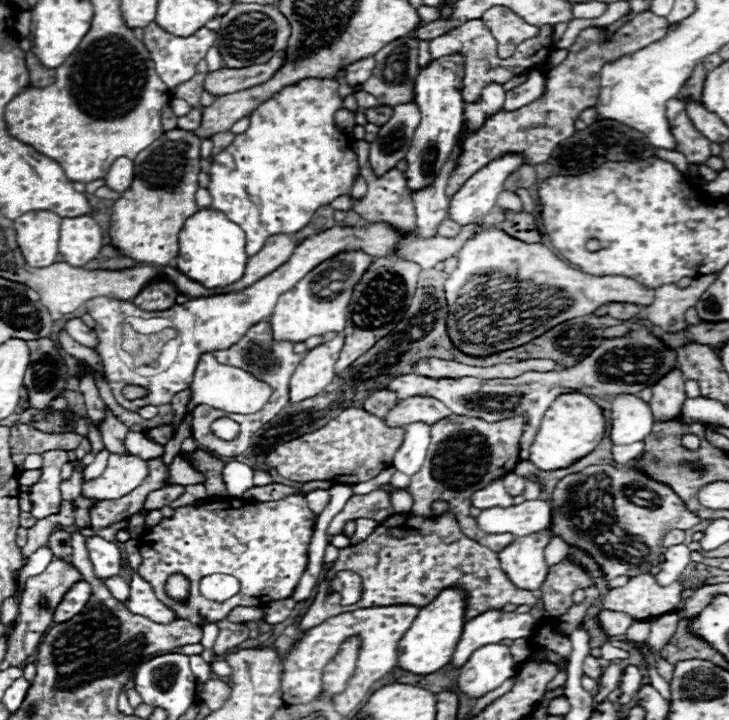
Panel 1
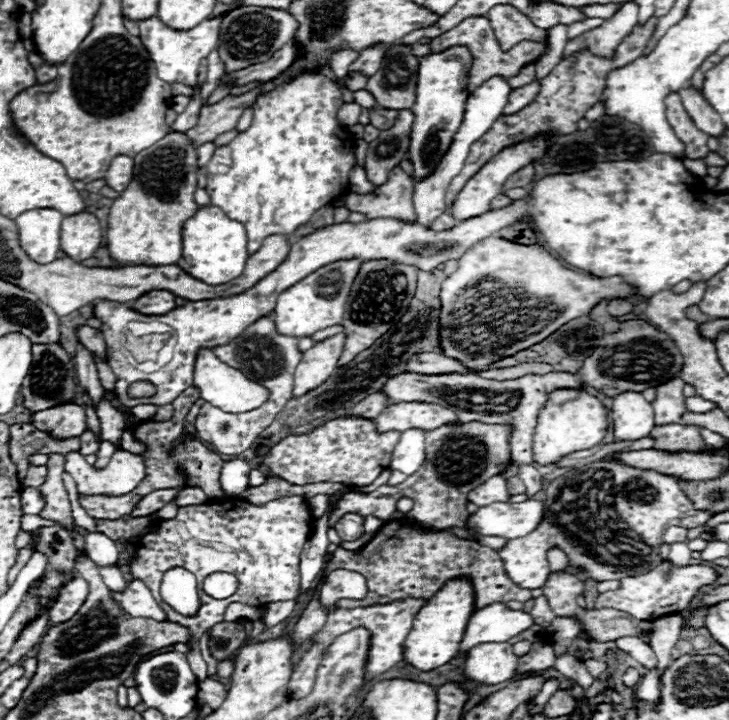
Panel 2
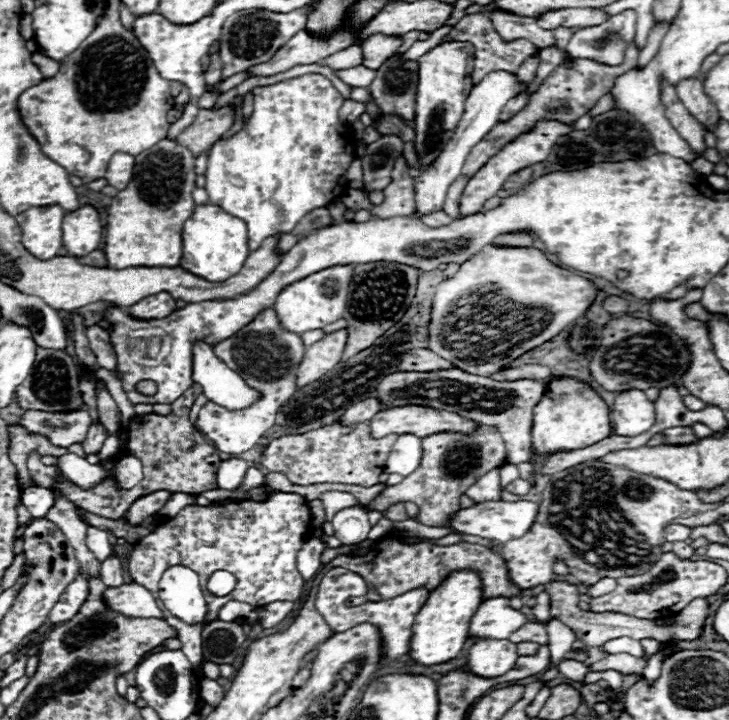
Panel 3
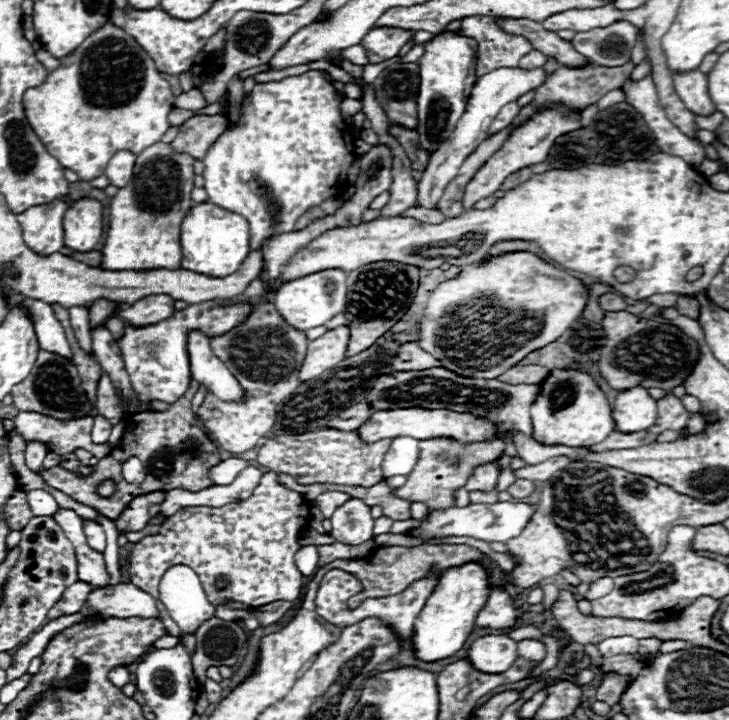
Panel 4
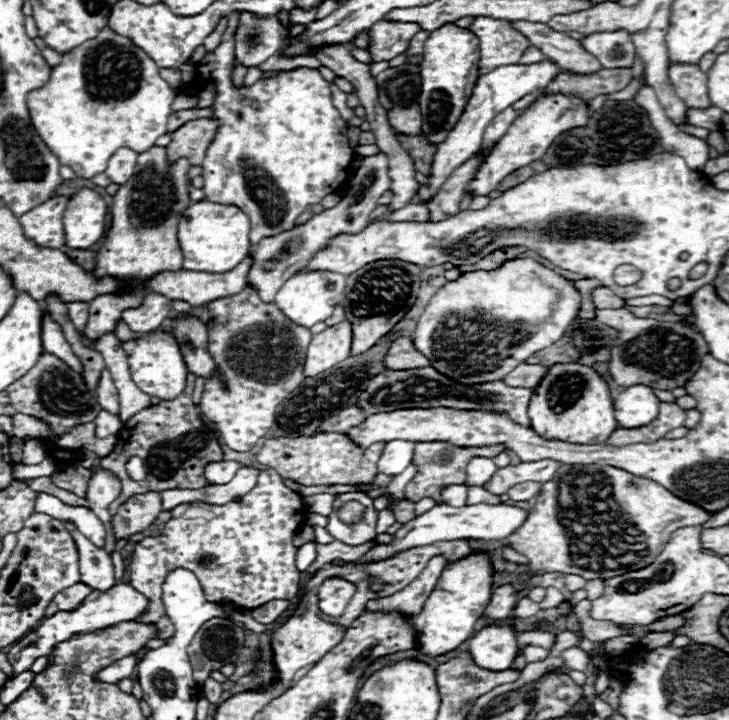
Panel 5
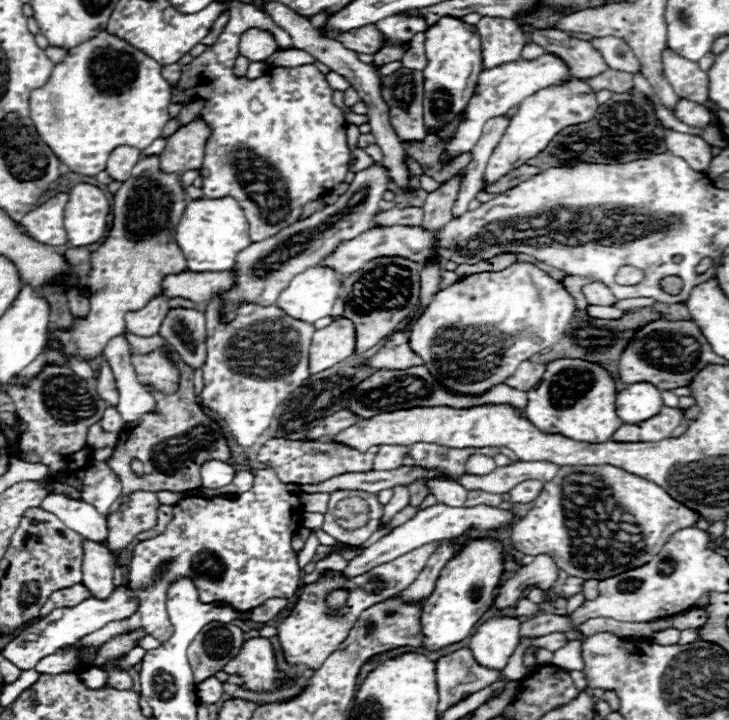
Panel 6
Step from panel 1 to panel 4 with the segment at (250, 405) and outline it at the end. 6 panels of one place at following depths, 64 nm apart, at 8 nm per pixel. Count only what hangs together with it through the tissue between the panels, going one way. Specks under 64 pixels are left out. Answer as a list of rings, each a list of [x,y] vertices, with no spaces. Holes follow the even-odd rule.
[[[194,330],[188,336],[188,354],[190,354],[190,372],[196,382],[200,382],[208,392],[224,402],[240,402],[244,400],[244,388],[240,382],[228,372],[222,360],[212,354],[208,338]]]

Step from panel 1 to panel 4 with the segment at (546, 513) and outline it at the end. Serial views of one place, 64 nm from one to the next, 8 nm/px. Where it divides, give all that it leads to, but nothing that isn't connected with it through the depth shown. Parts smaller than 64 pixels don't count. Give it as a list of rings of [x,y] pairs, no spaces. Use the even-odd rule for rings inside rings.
[[[496,502],[496,504],[470,504],[466,508],[448,508],[434,512],[428,520],[420,520],[420,528],[414,530],[418,538],[444,538],[444,536],[470,536],[486,542],[506,542],[520,536],[530,522],[536,506],[524,502]]]

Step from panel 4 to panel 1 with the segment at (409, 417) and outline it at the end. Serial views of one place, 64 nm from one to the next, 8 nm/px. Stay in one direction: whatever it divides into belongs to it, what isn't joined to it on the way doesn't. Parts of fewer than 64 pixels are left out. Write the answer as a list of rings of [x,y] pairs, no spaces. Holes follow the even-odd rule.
[[[414,396],[408,400],[400,400],[386,416],[392,426],[406,426],[412,422],[436,424],[438,420],[450,416],[450,410],[440,404],[440,400],[432,396]]]

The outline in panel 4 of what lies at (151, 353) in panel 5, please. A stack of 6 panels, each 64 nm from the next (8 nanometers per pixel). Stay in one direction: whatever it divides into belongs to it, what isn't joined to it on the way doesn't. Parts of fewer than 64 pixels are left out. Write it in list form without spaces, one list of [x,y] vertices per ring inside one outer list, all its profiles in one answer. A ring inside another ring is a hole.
[[[208,302],[208,304],[192,304],[180,312],[174,312],[174,316],[170,316],[168,320],[162,320],[160,324],[152,324],[152,326],[144,326],[144,328],[132,328],[130,324],[124,326],[124,336],[120,340],[116,340],[120,352],[122,352],[122,360],[126,366],[126,372],[130,376],[130,384],[132,390],[136,392],[140,402],[150,402],[150,400],[160,400],[160,402],[176,402],[190,386],[190,358],[188,358],[188,334],[192,330],[200,330],[204,332],[208,338],[210,336],[224,336],[224,332],[230,332],[234,326],[242,324],[252,312],[252,304],[250,302],[240,302],[240,304],[232,304],[232,306],[222,306],[218,302]],[[144,340],[158,340],[160,342],[160,350],[156,352],[158,358],[156,360],[140,360],[136,356],[136,342],[144,342]]]

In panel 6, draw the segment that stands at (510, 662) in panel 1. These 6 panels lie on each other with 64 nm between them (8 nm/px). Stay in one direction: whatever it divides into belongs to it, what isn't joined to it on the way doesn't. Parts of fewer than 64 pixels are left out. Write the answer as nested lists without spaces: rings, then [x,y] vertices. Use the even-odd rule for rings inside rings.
[[[500,616],[484,622],[470,638],[470,650],[474,660],[490,670],[502,670],[520,640],[518,618]]]

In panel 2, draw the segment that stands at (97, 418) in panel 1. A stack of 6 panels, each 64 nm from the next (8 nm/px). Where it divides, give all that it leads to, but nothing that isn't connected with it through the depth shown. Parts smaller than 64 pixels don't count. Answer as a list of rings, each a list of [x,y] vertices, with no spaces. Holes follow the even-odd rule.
[[[78,344],[76,346],[76,356],[74,356],[74,362],[76,362],[76,374],[78,374],[78,384],[80,388],[90,396],[92,400],[92,406],[96,408],[98,402],[102,400],[102,394],[104,394],[104,388],[98,380],[98,372],[96,372],[96,364],[90,356],[90,352]]]

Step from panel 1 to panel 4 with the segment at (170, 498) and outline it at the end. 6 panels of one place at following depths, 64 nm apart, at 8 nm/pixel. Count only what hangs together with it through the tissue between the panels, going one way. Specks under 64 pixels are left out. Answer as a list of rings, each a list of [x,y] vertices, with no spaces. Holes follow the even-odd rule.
[[[150,492],[146,496],[136,496],[128,508],[124,508],[122,516],[116,520],[116,528],[120,532],[136,532],[142,530],[150,518],[160,514],[160,506],[164,500],[164,492]]]

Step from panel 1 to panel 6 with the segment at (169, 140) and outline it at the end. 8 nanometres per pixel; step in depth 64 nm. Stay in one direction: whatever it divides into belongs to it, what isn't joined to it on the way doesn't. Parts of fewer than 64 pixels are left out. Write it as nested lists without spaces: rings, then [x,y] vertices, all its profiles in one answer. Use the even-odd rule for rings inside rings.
[[[160,154],[140,156],[132,176],[114,194],[112,228],[104,244],[90,258],[92,270],[86,280],[92,292],[90,312],[86,318],[74,320],[72,330],[56,330],[56,338],[64,342],[68,354],[74,354],[78,360],[100,356],[104,344],[126,330],[124,314],[144,308],[152,296],[162,294],[160,282],[166,274],[186,270],[186,258],[174,240],[186,204],[188,198],[180,176],[160,170]]]

